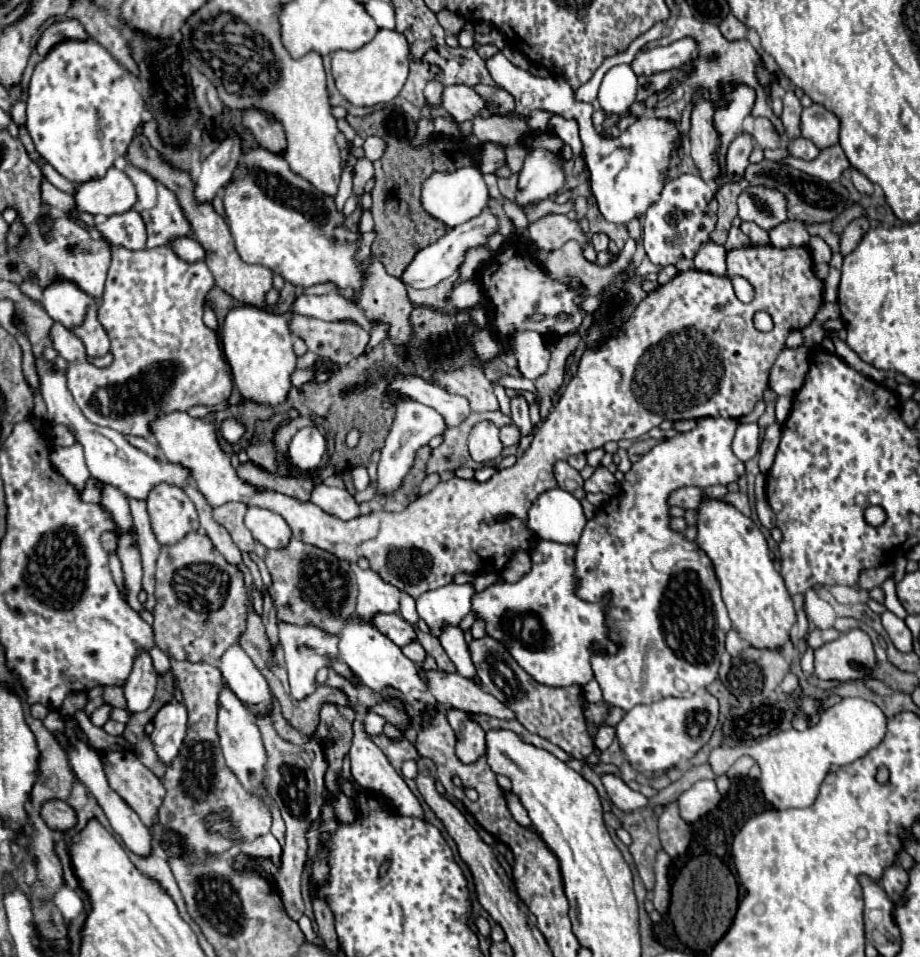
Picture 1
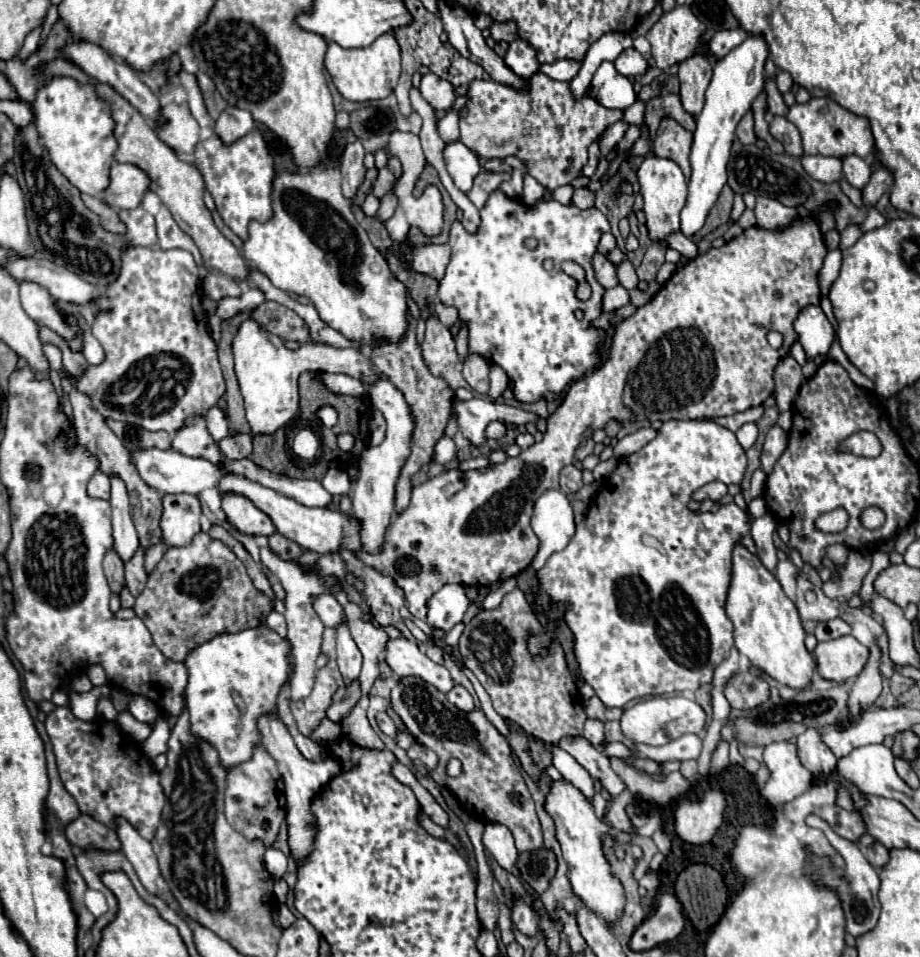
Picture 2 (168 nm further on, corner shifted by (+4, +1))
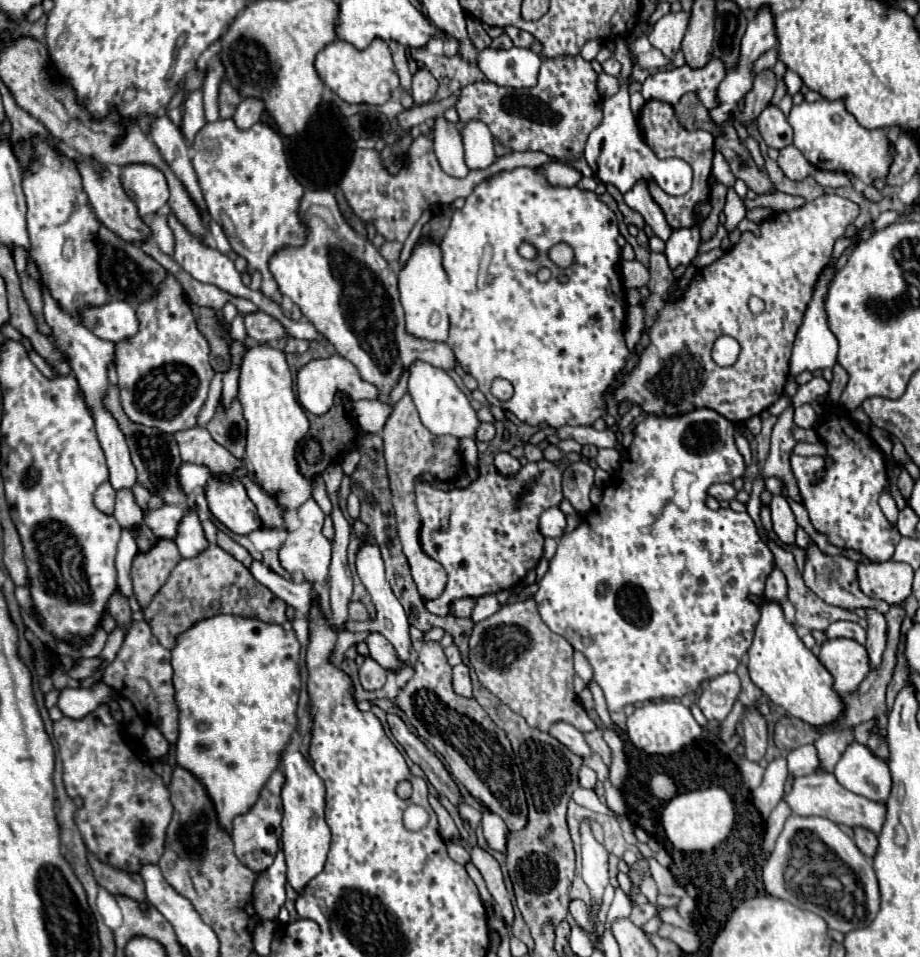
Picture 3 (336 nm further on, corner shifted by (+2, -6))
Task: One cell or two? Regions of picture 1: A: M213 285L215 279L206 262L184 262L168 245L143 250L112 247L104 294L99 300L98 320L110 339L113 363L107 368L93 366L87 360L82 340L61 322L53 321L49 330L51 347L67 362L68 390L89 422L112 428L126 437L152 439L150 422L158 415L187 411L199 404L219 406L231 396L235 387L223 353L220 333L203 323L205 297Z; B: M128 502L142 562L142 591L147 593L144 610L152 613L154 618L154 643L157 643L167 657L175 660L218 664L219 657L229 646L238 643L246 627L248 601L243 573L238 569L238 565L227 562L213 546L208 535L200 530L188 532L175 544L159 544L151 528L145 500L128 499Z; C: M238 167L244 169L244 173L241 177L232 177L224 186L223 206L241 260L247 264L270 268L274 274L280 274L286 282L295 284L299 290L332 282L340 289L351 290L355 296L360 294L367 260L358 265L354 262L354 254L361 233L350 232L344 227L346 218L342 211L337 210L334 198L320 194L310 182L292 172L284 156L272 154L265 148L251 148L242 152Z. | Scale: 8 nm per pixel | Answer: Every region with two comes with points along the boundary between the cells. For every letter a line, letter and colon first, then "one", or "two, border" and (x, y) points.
A: one
B: two, border (162, 545), (155, 562), (155, 604), (152, 612)
C: one

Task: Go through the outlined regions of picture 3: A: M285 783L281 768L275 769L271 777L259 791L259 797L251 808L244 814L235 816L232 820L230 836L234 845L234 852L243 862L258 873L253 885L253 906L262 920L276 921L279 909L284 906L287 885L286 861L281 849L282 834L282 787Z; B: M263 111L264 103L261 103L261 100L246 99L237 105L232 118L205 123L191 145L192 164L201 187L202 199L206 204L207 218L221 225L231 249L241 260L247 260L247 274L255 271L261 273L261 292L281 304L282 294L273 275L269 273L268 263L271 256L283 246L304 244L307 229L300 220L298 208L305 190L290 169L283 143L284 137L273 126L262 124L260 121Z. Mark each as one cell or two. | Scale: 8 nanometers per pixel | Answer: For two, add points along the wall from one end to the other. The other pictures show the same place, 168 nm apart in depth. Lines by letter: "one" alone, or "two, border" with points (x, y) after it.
A: two, border (280, 848), (274, 855), (272, 862), (258, 873)
B: two, border (232, 118), (232, 121), (241, 130), (247, 129), (257, 121), (260, 121)

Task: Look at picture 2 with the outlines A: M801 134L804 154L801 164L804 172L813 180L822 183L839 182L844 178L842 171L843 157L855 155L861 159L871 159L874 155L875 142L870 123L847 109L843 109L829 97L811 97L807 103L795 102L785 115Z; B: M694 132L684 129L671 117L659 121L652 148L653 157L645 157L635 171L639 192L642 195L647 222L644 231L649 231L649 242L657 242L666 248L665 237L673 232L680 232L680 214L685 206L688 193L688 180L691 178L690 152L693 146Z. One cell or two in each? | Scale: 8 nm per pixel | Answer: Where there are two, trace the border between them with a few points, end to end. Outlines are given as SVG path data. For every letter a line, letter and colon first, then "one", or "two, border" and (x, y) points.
A: two, border (804, 154), (822, 154), (842, 159)
B: two, border (655, 155), (671, 158), (681, 169), (683, 176), (687, 180)

